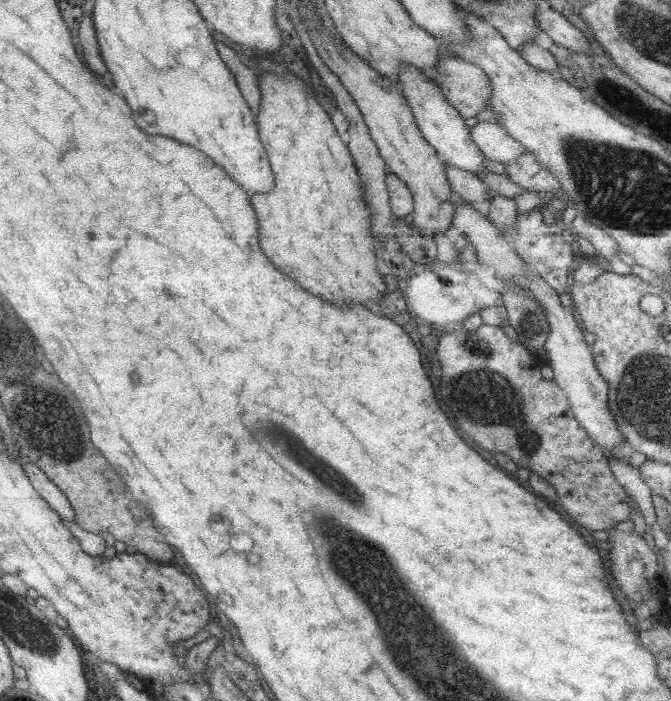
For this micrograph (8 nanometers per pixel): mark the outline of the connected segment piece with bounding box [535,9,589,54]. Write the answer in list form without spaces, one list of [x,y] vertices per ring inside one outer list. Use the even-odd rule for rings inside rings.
[[[554,9],[537,11],[535,25],[545,32],[554,43],[567,48],[572,53],[589,52],[589,43],[583,33]]]

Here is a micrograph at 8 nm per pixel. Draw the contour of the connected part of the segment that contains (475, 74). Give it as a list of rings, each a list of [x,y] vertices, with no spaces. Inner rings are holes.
[[[456,56],[439,58],[433,80],[441,89],[442,96],[464,119],[486,108],[490,84],[478,66],[463,62]]]

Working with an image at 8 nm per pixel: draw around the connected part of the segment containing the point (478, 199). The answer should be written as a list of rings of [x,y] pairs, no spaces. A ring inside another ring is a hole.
[[[442,160],[442,165],[444,166],[445,179],[450,184],[453,194],[457,194],[459,200],[463,199],[471,206],[486,213],[489,188],[481,183],[474,174],[466,170],[451,166],[444,160]]]

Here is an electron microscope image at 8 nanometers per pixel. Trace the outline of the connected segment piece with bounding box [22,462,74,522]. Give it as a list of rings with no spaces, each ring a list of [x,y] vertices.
[[[25,462],[22,464],[23,474],[30,480],[33,490],[41,496],[41,499],[54,510],[61,520],[73,521],[74,512],[69,505],[67,498],[63,495],[57,486],[53,484],[33,463]]]

